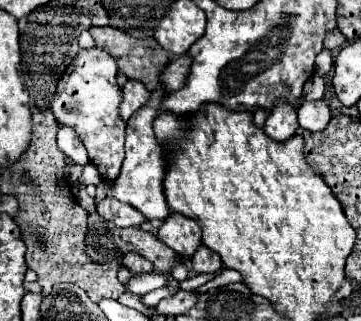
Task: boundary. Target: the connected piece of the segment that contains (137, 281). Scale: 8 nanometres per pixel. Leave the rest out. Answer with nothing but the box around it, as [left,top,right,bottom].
[125,272,167,296]

